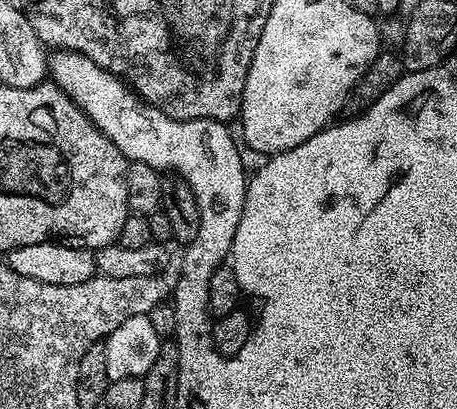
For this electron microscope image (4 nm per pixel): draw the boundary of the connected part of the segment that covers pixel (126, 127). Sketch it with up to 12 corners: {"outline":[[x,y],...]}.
{"outline":[[77,51],[47,71],[128,159],[201,214],[172,284],[180,354],[214,354],[211,273],[247,171],[220,119],[172,119]]}

